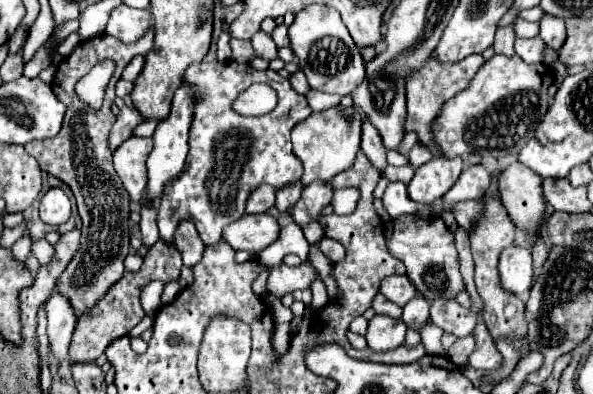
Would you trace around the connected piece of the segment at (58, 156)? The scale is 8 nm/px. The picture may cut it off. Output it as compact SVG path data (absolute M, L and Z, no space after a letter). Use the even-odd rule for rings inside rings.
M149 28L147 34L133 44L123 44L109 34L99 34L91 40L81 42L73 50L73 54L59 64L55 80L51 84L55 96L67 106L61 132L51 140L25 144L25 150L39 162L39 168L59 178L61 182L65 182L73 190L77 200L79 216L83 220L81 244L77 254L69 262L67 270L57 280L59 292L69 296L77 316L87 308L95 306L101 294L105 294L107 288L123 276L123 260L129 252L129 202L131 200L111 162L109 130L113 128L113 122L115 122L115 114L111 112L111 102L115 100L115 84L121 78L123 68L129 64L133 56L149 52L151 46L153 46L153 28ZM103 60L113 60L115 72L105 90L103 106L99 110L93 110L85 106L83 100L79 100L75 92L75 84L79 82L79 76L85 76L95 64Z

